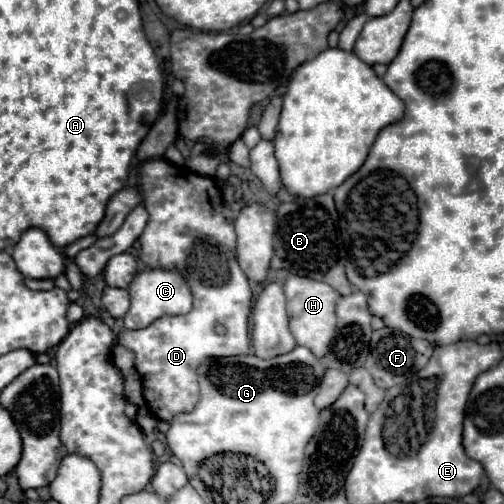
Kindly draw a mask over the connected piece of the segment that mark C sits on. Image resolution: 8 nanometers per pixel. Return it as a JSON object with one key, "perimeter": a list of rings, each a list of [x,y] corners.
{"perimeter":[[[146,268],[136,274],[130,288],[130,310],[124,316],[124,326],[128,330],[146,328],[156,318],[164,314],[186,314],[192,308],[192,292],[188,282],[178,270],[166,270],[166,268]]]}

